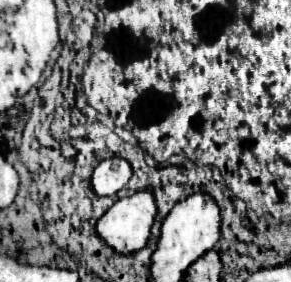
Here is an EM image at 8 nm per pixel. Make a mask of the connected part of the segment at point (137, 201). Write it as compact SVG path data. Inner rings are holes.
M149 190L143 192L135 192L131 196L125 196L121 200L117 200L95 224L95 232L97 236L109 246L113 248L117 254L133 254L139 252L149 238L149 230L151 224L155 220L155 200L153 194Z

